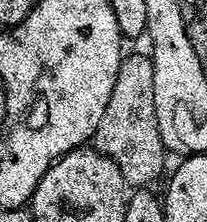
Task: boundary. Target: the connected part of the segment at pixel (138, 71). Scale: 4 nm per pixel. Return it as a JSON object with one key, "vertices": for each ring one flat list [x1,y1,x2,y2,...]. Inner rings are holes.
{"vertices":[[132,53,121,60,114,91,110,91,110,103,106,103,106,111,102,111,102,119,98,122,91,144,118,165,125,186,152,187,160,176,165,176,166,150,154,111,154,67,151,56]]}

